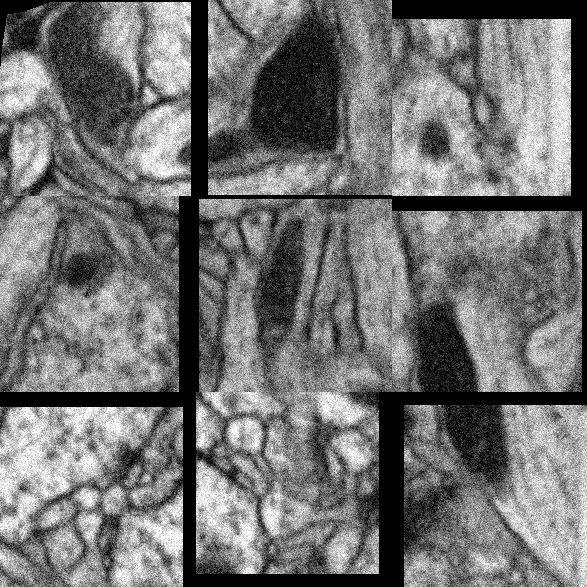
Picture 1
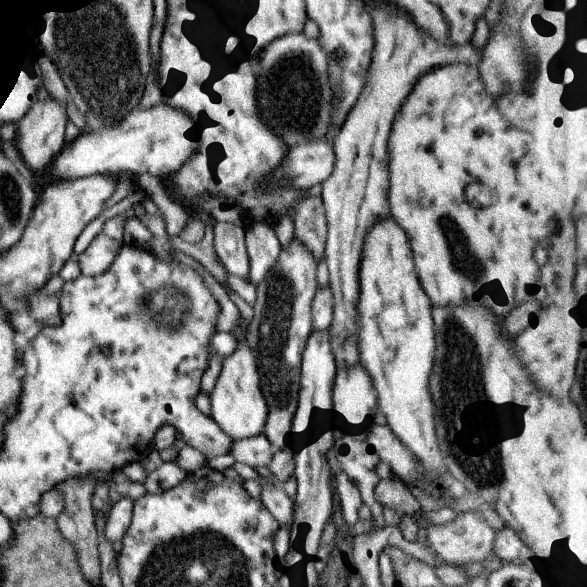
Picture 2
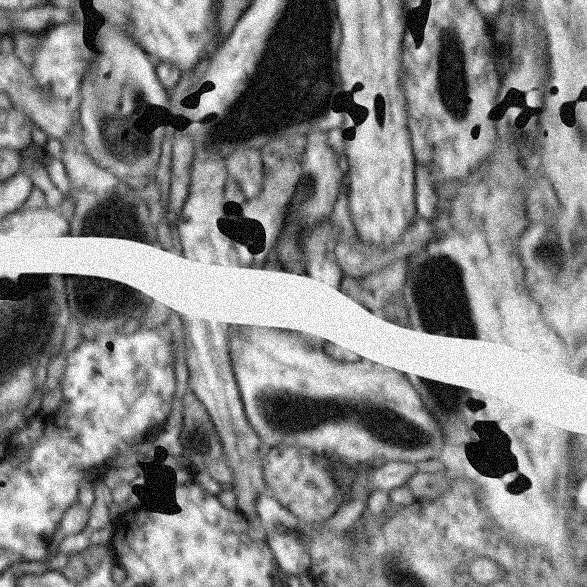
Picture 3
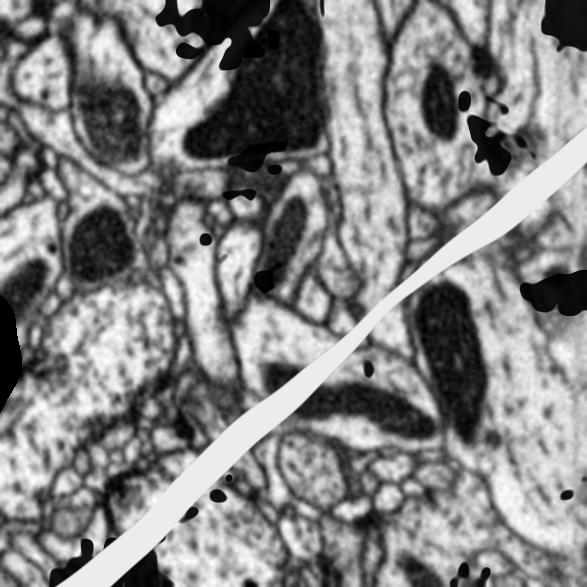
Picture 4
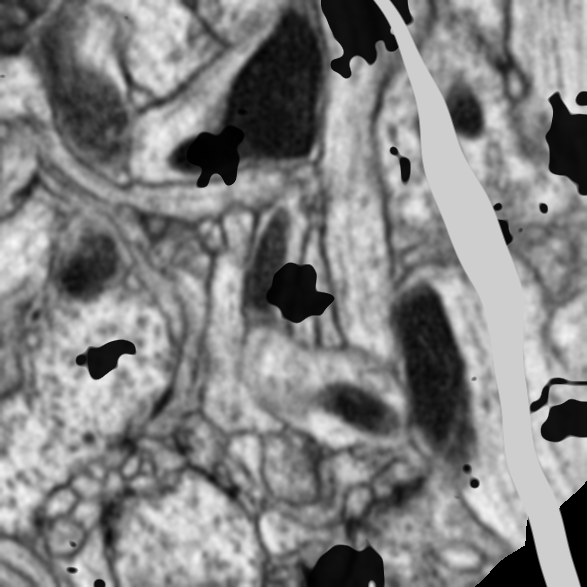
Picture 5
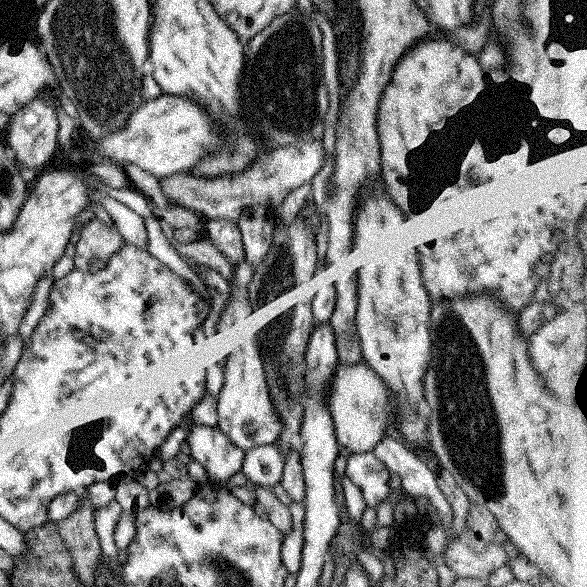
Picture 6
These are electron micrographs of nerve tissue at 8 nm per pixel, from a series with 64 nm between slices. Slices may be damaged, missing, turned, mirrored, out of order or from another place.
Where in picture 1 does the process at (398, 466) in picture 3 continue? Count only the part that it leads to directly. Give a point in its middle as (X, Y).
(358, 454)

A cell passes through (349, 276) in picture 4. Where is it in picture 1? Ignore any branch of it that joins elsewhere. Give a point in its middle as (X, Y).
(327, 288)

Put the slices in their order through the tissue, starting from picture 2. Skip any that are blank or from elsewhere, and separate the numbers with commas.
2, 6, 1, 5, 4, 3

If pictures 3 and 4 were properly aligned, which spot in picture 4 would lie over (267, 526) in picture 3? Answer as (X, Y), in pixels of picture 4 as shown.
(279, 515)

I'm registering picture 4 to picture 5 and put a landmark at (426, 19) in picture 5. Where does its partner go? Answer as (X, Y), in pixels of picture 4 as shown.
(412, 15)

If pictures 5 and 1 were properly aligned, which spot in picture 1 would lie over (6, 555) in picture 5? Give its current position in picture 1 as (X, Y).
(6, 565)

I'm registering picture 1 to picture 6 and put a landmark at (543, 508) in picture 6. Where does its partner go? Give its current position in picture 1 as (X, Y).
(550, 507)

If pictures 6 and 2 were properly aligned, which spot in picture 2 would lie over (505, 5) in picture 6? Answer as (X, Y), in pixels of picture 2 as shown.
(510, 17)

